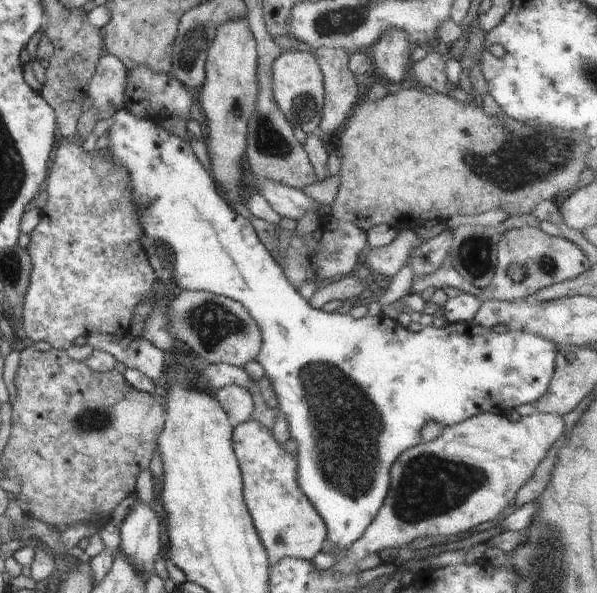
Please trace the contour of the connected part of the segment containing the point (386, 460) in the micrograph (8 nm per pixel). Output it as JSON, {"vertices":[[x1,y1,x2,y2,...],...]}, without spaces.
{"vertices":[[124,107,118,109,111,117,112,124,110,124,107,131,109,142,102,152,106,152,108,158,127,170,129,186,133,193,133,202,142,206,140,220,142,220,142,228,144,228,143,234,148,238,152,238,152,240,162,240,168,247,172,248,174,252,173,287,180,291,206,291,230,297,240,302,260,327,261,347,255,360,262,364,264,374,270,380,273,391,276,393,277,412,286,417,288,430,290,430,289,438,296,441,296,452,298,452,295,456,297,460,297,481,300,490,308,497,308,500,324,520,324,524,327,526,327,539,332,542,332,545,328,545,328,547,332,548,332,550,350,548,351,544,364,534,364,531,378,514,380,507,387,498,387,492,390,488,390,471,394,461,405,450,416,446,423,440,420,437,420,430,428,420,433,420,443,427,449,427,482,413,493,412,511,417,511,414,515,414,514,408,516,406,533,404,535,400,540,399,546,392,554,372,557,351,555,349,556,344,544,340,542,337,524,331,509,330,505,334,500,334,490,329,480,328,473,322,447,323,444,327,437,323,425,326,419,332,413,332,402,327,397,320,384,314,357,319,352,317,350,313,340,314,334,311,328,312,323,309,312,308,310,303,290,284,283,268,275,262,269,250,261,243,250,221,234,212,222,196,218,194,215,180,198,161,194,152,190,150,188,142,184,142,184,139,180,138,180,136,164,129,156,121,136,116]]}

